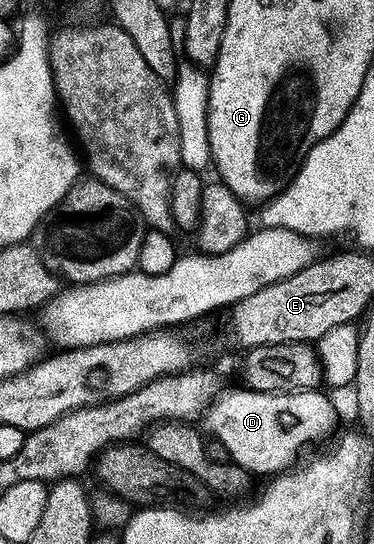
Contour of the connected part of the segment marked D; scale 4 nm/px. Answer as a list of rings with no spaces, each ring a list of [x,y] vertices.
[[[221,391],[209,404],[206,421],[209,430],[216,435],[217,442],[228,451],[227,459],[242,466],[253,477],[271,478],[289,471],[301,459],[300,451],[307,444],[324,439],[327,441],[337,431],[336,408],[330,397],[323,396],[323,391],[241,391]]]

